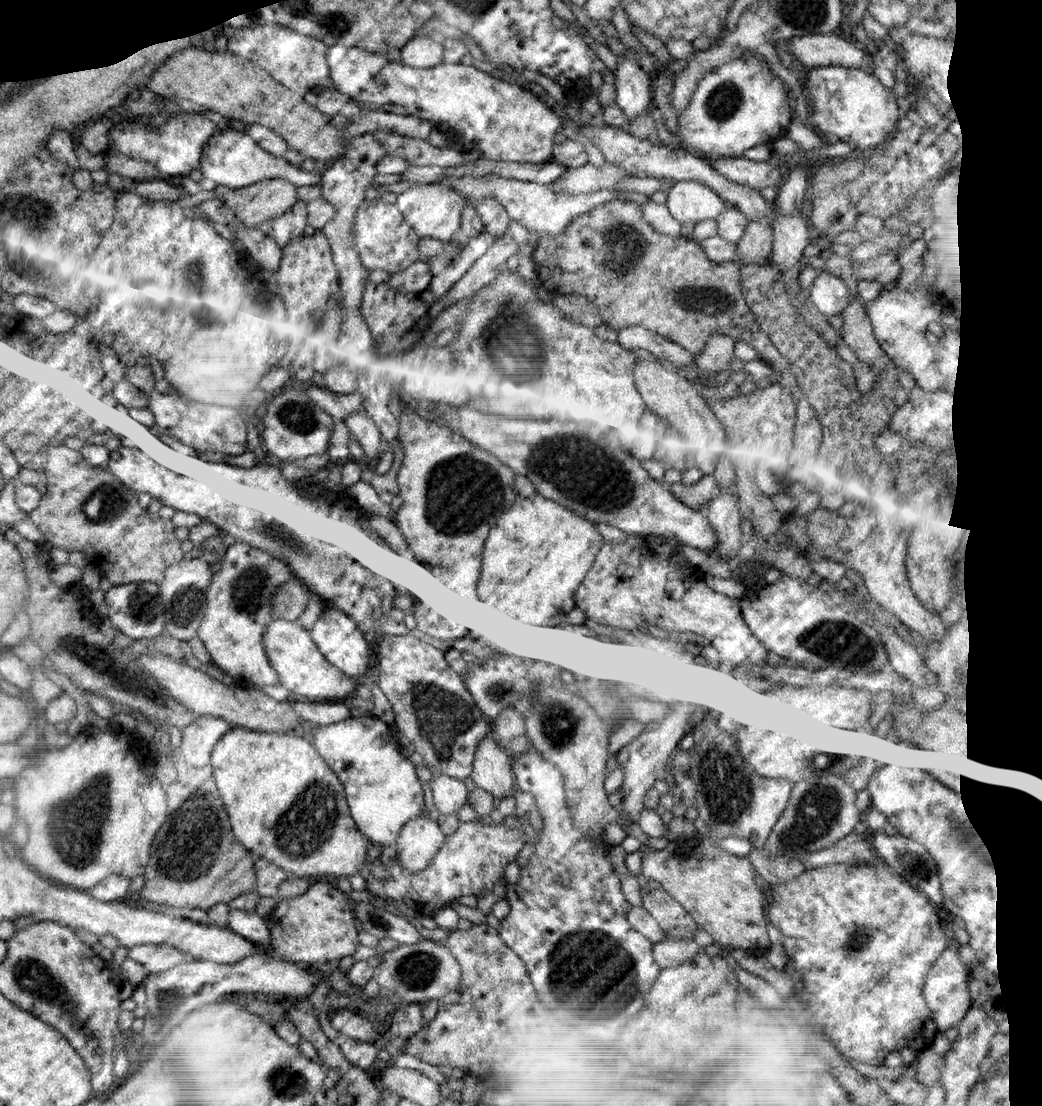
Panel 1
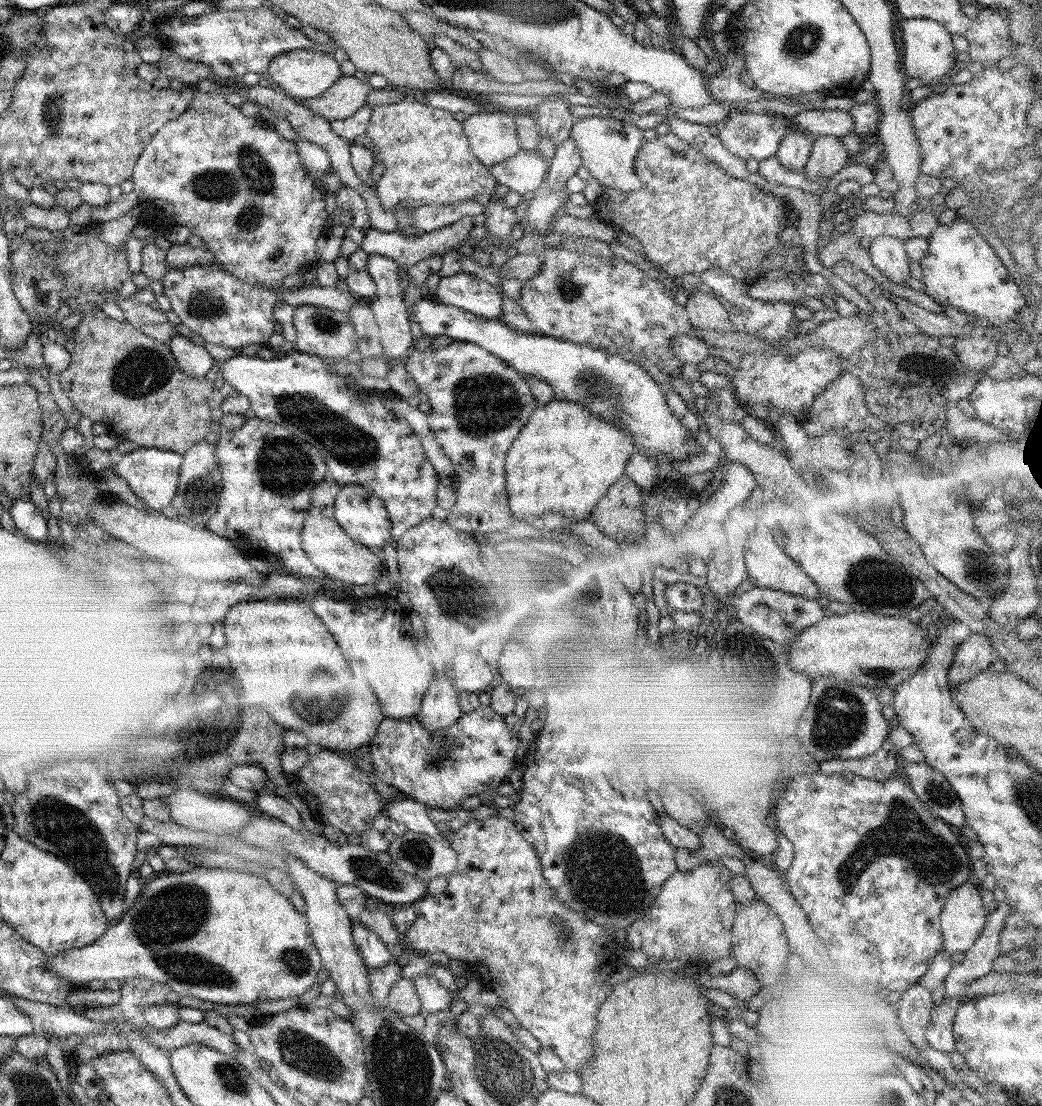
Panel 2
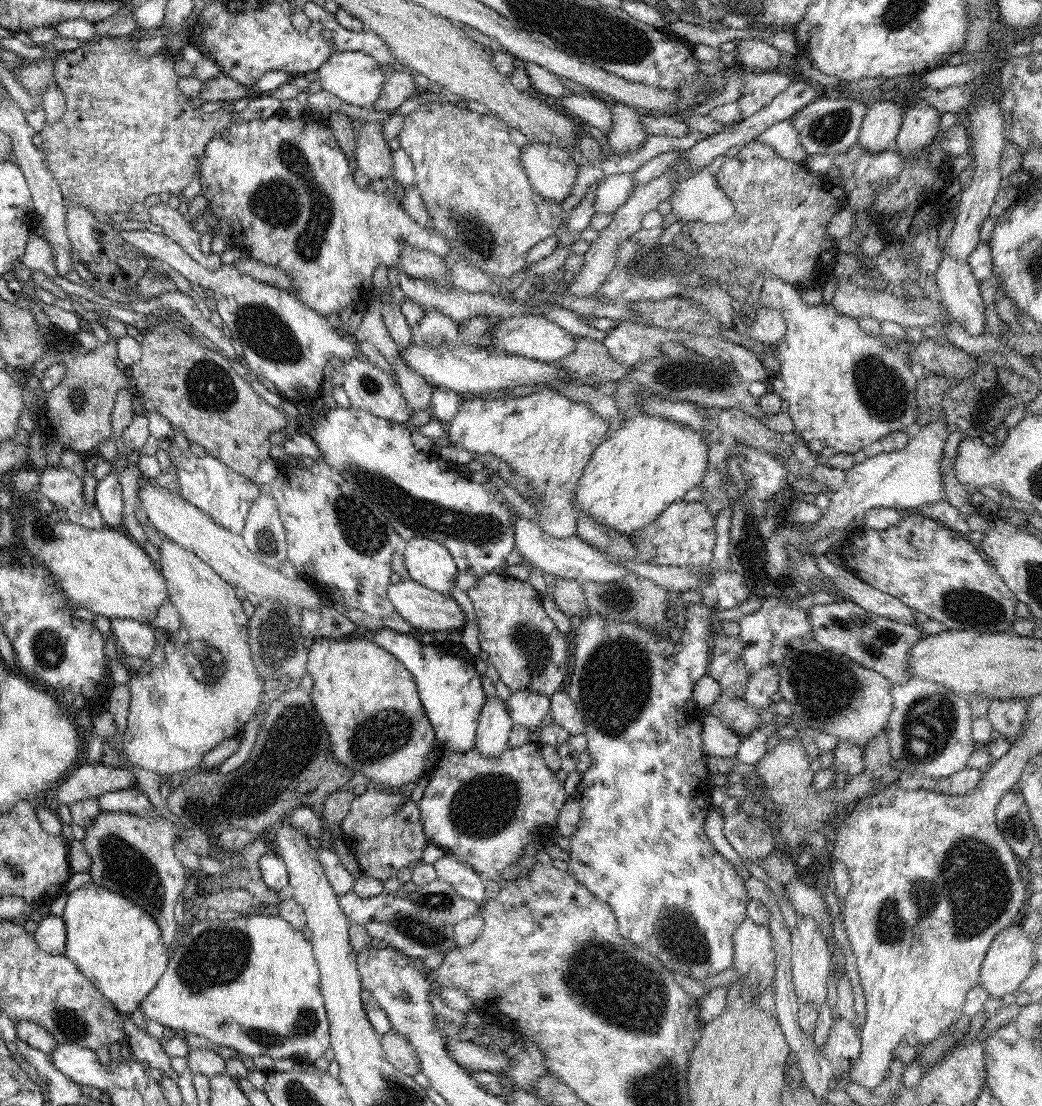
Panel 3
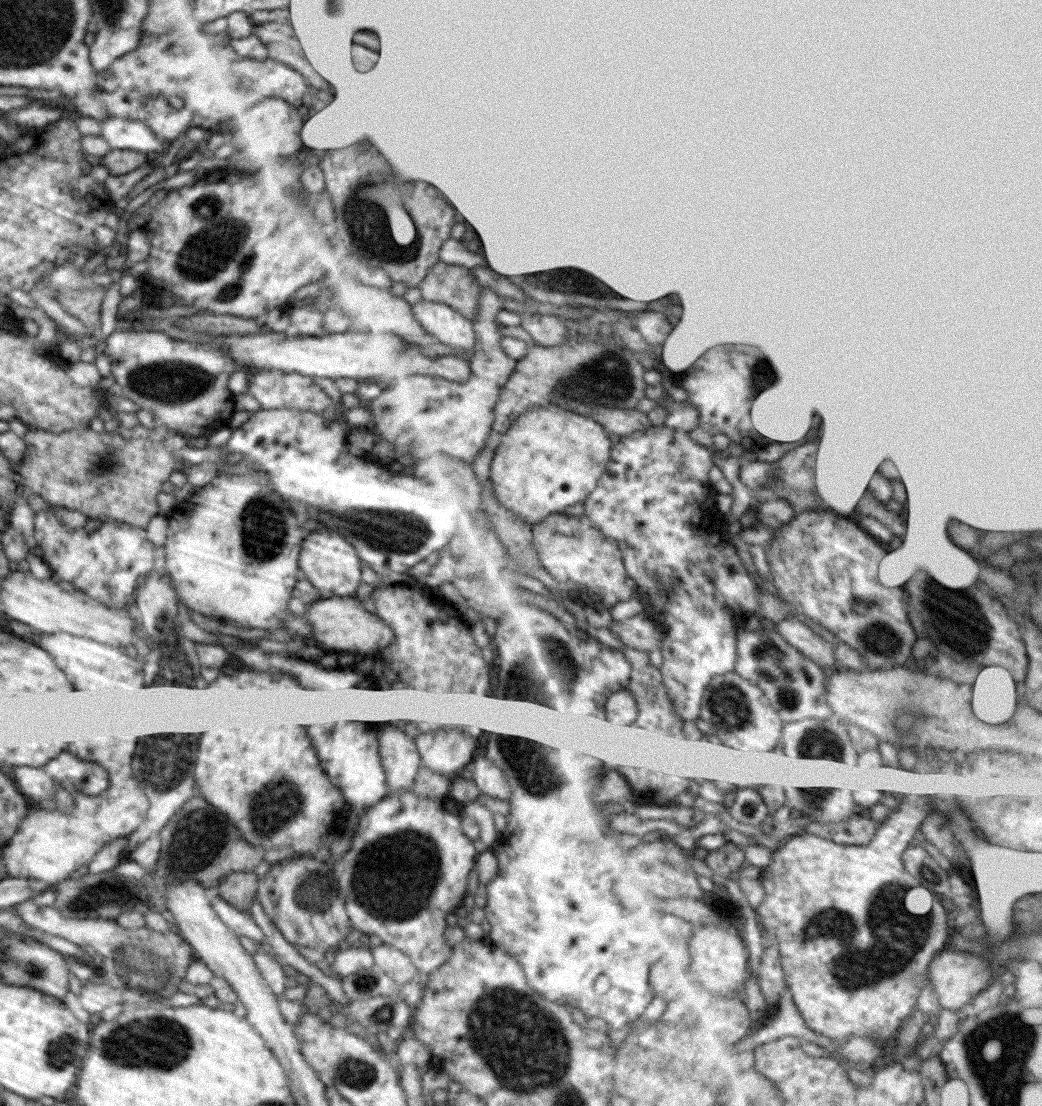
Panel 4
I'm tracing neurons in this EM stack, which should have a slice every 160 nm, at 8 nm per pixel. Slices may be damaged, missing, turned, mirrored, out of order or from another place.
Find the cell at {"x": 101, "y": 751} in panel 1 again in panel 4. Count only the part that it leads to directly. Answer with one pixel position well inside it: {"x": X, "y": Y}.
{"x": 51, "y": 846}

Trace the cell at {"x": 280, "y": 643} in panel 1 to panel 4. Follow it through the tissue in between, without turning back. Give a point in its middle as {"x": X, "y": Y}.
{"x": 339, "y": 625}

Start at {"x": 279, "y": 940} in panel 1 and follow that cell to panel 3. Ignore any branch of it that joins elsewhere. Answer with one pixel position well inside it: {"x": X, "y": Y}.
{"x": 385, "y": 828}

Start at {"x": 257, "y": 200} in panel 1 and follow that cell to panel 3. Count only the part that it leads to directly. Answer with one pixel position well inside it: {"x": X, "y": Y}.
{"x": 398, "y": 86}

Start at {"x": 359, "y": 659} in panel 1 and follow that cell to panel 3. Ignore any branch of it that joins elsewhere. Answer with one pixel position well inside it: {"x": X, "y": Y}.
{"x": 430, "y": 565}

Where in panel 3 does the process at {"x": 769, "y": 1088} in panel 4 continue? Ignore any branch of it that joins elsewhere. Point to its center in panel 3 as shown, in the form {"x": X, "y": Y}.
{"x": 870, "y": 1099}

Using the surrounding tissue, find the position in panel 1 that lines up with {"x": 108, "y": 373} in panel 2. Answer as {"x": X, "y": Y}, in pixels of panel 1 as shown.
{"x": 79, "y": 507}

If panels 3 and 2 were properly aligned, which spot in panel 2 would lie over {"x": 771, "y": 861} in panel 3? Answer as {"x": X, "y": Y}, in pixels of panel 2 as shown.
{"x": 707, "y": 820}

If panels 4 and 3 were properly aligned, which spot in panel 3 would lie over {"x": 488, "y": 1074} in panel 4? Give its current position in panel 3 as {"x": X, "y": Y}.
{"x": 575, "y": 1014}

